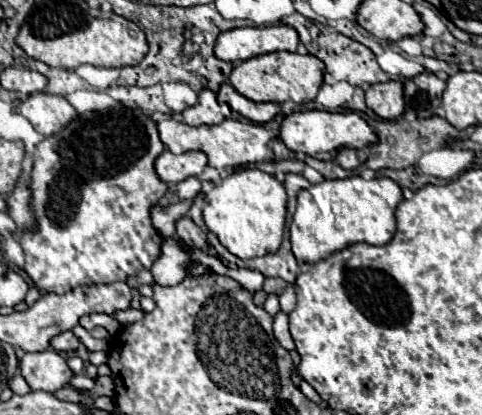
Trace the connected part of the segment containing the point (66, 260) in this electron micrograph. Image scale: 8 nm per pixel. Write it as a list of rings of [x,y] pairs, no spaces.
[[[109,109],[101,113],[83,113],[77,119],[73,119],[61,133],[45,137],[33,155],[33,169],[31,169],[31,189],[33,189],[33,209],[37,213],[37,229],[33,233],[21,235],[21,247],[25,251],[25,273],[33,279],[33,283],[47,291],[47,293],[65,293],[77,285],[89,285],[89,283],[101,283],[101,281],[125,281],[129,275],[135,275],[141,267],[151,267],[153,261],[159,255],[159,243],[161,235],[153,229],[149,219],[149,209],[163,197],[167,191],[167,185],[157,177],[153,163],[157,155],[165,147],[161,145],[161,139],[157,135],[155,123],[147,115],[139,115],[127,109]]]

